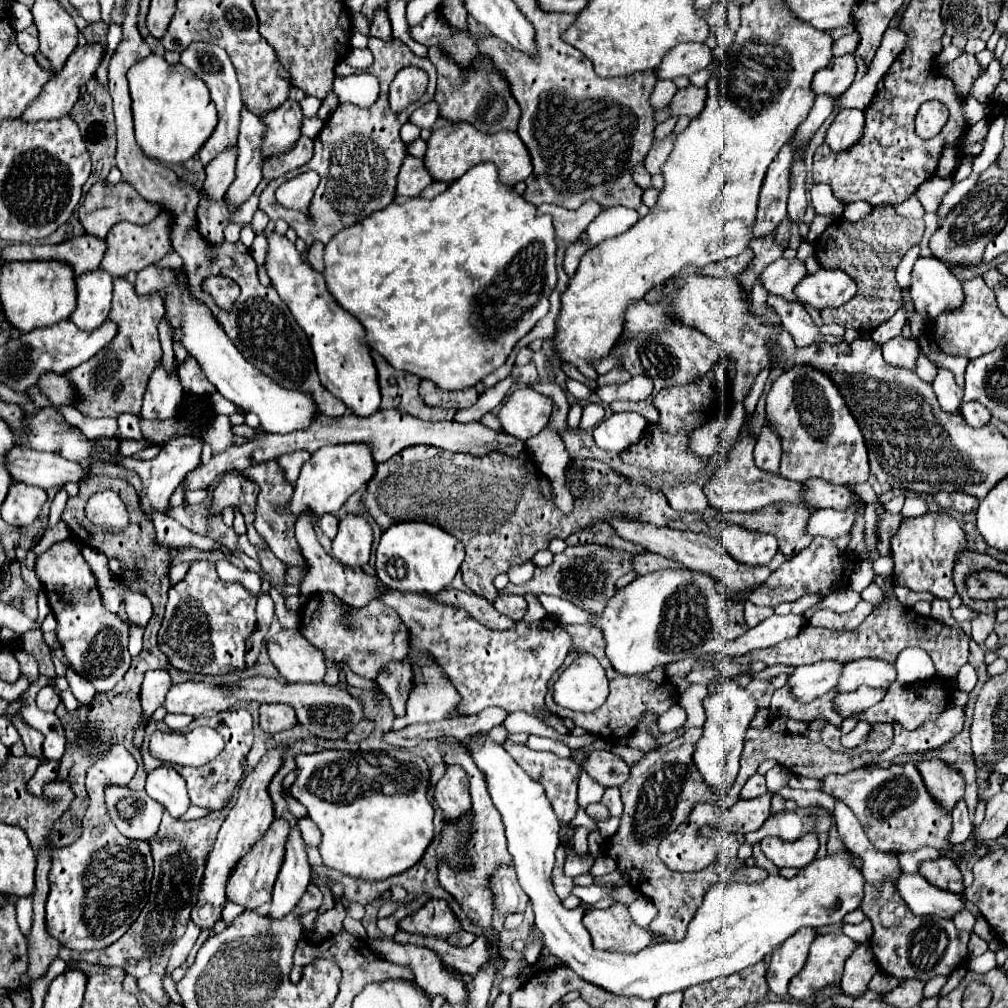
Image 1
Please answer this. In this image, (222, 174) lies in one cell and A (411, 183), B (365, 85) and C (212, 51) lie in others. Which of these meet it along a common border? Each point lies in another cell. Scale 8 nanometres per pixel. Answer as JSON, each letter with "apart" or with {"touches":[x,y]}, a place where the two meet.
{"A":"apart","B":"apart","C":{"touches":[217,154]}}

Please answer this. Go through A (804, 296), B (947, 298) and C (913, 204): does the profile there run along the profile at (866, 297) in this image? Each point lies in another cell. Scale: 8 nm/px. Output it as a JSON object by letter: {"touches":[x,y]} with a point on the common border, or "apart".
{"A":{"touches":[850,277]},"B":{"touches":[911,271]},"C":{"touches":[904,216]}}

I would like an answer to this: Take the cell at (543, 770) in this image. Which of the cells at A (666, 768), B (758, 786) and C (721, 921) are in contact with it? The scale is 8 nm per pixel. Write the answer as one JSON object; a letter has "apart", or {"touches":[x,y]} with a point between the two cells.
{"A":"apart","B":"apart","C":{"touches":[542,787]}}

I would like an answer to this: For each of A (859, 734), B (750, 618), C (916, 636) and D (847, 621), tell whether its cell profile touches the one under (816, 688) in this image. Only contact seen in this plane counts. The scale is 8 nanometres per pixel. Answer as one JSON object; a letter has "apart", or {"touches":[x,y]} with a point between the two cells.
{"A":"apart","B":"apart","C":{"touches":[821,661]},"D":"apart"}

